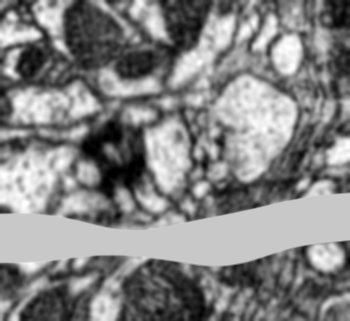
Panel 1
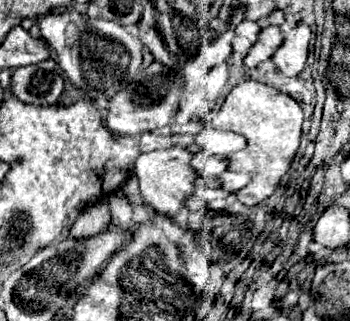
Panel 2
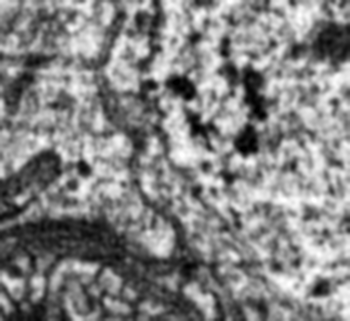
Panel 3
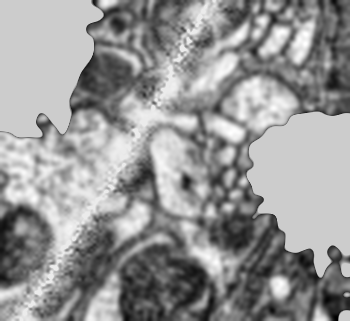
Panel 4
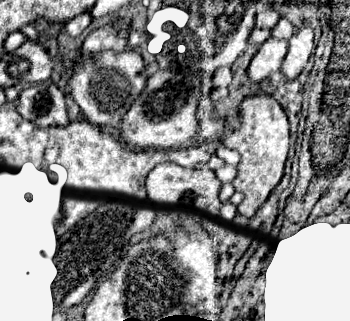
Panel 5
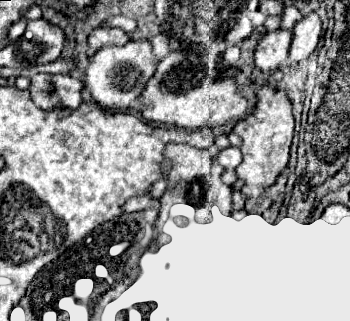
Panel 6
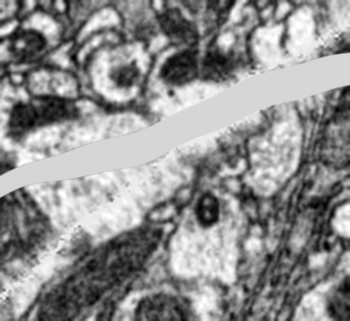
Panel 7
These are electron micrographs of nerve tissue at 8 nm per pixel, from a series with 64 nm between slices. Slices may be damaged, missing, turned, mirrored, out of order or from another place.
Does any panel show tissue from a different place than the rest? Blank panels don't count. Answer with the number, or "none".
3

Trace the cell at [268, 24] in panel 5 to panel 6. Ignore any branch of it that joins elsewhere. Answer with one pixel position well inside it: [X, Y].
[270, 7]

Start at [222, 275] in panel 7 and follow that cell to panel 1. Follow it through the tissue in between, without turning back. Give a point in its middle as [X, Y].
[170, 157]

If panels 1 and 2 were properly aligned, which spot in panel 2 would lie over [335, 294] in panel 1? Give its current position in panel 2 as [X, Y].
[334, 264]

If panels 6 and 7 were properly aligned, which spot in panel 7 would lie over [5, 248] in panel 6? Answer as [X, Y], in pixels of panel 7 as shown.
[3, 264]

